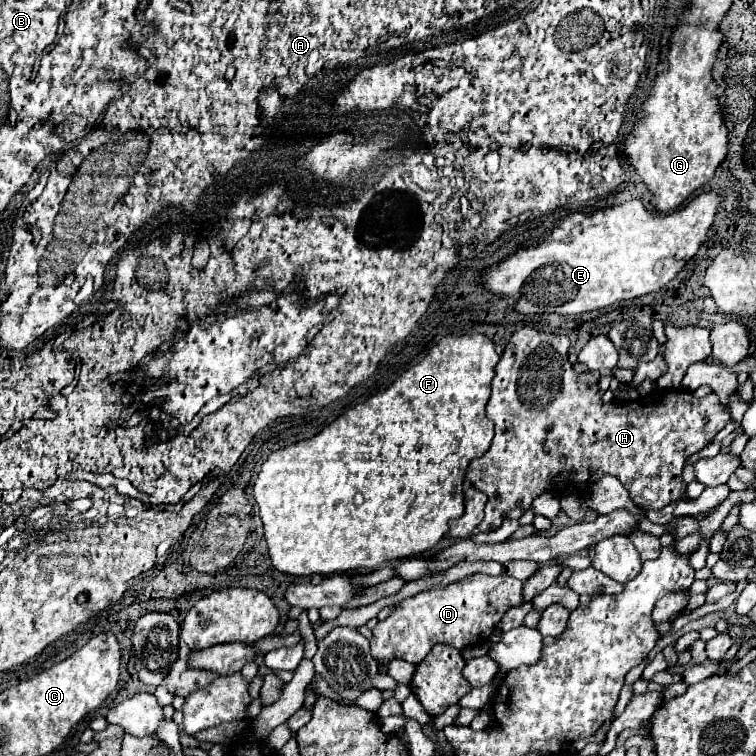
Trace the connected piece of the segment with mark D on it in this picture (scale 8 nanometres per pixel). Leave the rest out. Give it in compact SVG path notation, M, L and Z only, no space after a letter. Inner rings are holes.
M476 573L450 585L420 591L418 595L400 601L394 613L388 619L378 621L372 629L372 657L378 665L388 665L392 659L404 659L418 665L418 661L422 661L436 643L448 643L456 649L464 649L474 643L488 643L504 613L520 603L522 581L510 575L490 577ZM398 623L404 623L404 627L398 629Z

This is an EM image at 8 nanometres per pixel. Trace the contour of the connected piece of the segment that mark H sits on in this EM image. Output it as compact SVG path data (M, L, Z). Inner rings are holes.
M530 327L518 329L504 347L492 381L492 397L486 405L486 417L494 421L496 435L488 453L474 459L466 471L466 479L488 495L486 517L478 525L478 531L494 531L506 519L520 519L520 515L530 509L534 497L546 491L548 479L556 473L564 475L560 491L576 493L584 493L596 479L608 473L618 473L632 501L646 509L662 509L674 501L688 499L686 483L682 481L686 459L708 445L730 421L730 413L720 405L716 393L698 399L686 389L664 389L634 401L604 403L598 393L600 373L576 373L568 363L568 347L570 339L566 335L542 333Z

